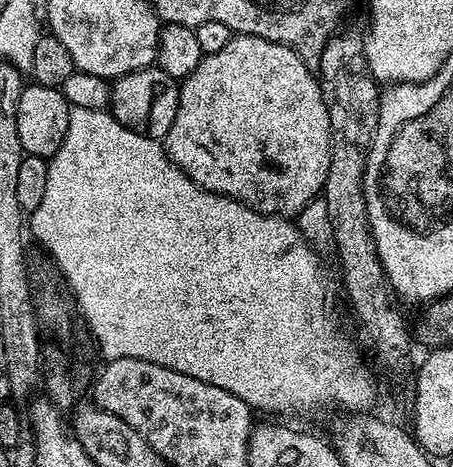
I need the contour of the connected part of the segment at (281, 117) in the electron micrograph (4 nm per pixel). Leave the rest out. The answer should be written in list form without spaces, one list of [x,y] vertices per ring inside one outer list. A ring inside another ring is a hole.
[[[239,34],[220,52],[212,52],[200,60],[197,68],[187,78],[181,79],[178,91],[178,111],[172,128],[164,139],[164,149],[170,157],[170,164],[184,171],[197,186],[212,192],[223,194],[226,198],[236,200],[261,214],[273,214],[287,220],[293,219],[313,199],[319,197],[325,188],[330,158],[329,110],[322,98],[322,83],[315,71],[304,64],[304,60],[292,48],[279,42],[269,42],[256,36]]]

